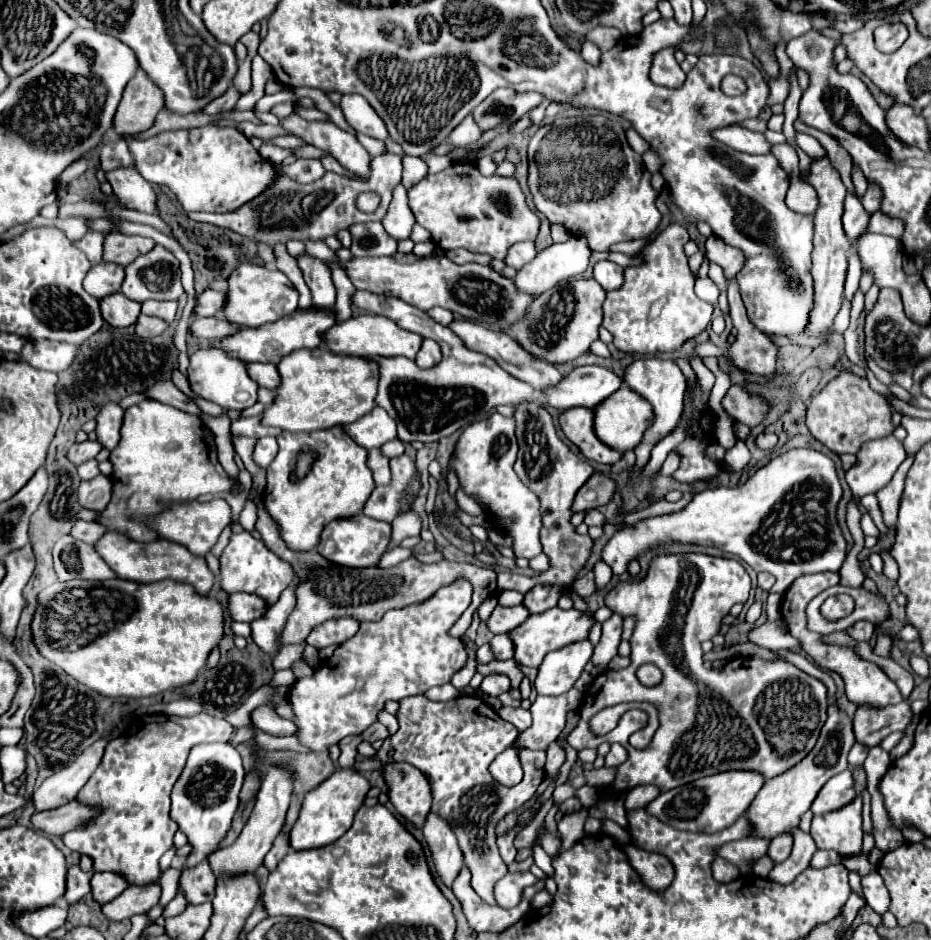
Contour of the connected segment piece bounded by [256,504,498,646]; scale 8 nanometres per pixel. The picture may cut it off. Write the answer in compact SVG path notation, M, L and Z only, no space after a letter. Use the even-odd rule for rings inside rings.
M258 506L258 522L256 522L256 530L260 532L264 544L278 554L282 560L288 560L290 564L294 564L294 570L298 574L296 582L296 608L288 618L288 624L282 632L282 646L284 644L294 644L294 642L302 642L310 630L318 624L322 624L328 618L336 618L336 616L354 616L356 620L364 622L364 620L380 620L388 610L392 608L404 608L410 604L420 604L422 600L432 598L440 588L464 578L470 580L470 584L474 586L474 598L472 604L468 606L468 610L458 618L458 622L450 628L450 636L454 638L462 638L466 628L472 622L472 614L478 610L478 606L488 598L498 594L496 590L496 572L492 568L484 568L484 566L476 566L476 564L460 564L460 562L434 562L434 564L424 564L420 560L416 560L414 556L410 556L408 560L400 562L394 568L382 570L376 566L370 568L346 568L346 566L338 566L338 564L330 564L328 560L324 560L316 550L306 552L306 554L298 554L292 552L290 548L286 548L286 544L282 542L282 538L278 536L278 526L270 520L270 516L264 512L264 506Z

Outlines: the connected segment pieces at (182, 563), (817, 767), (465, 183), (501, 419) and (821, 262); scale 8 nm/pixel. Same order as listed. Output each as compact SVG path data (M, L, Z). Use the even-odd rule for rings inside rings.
M104 534L96 544L94 550L102 556L102 560L116 572L118 578L132 580L132 582L158 582L158 580L176 580L176 582L186 582L194 586L198 594L208 594L208 590L214 584L214 574L206 566L206 560L202 556L190 554L182 544L174 544L170 540L154 540L150 544L138 544L128 540L122 534Z
M828 706L828 720L820 732L818 744L802 764L796 764L790 772L784 772L784 776L776 776L774 780L766 780L760 792L754 798L754 804L750 804L746 818L750 822L750 836L752 838L764 838L772 840L780 834L792 834L792 830L800 824L800 816L810 808L812 800L820 792L820 788L836 774L846 770L846 758L854 744L854 732L852 732L852 720L840 712L836 706Z
M458 160L438 174L428 174L410 188L408 206L416 222L432 234L432 242L442 250L466 248L502 260L512 244L536 240L540 230L540 220L526 206L518 180L498 174L482 176L474 160Z
M498 412L490 414L484 420L472 422L458 438L458 444L452 452L450 464L458 476L460 488L466 496L474 498L484 506L488 518L496 524L498 520L508 518L510 524L502 528L512 538L512 550L516 558L534 558L542 552L540 544L540 500L530 492L516 476L514 462L518 454L518 440L514 434L514 418L506 418Z
M820 158L812 162L808 182L818 192L820 206L814 214L814 252L812 252L812 276L814 276L814 312L810 314L810 328L804 334L818 336L822 330L832 326L834 316L842 304L844 280L846 280L846 266L848 266L848 252L852 248L846 232L842 230L842 202L846 196L846 188L832 168L828 158Z

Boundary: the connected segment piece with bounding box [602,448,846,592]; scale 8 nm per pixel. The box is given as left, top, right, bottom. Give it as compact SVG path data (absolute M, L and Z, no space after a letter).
M792 448L774 456L740 486L698 492L680 512L626 526L608 540L602 560L620 576L632 558L656 544L678 540L714 546L740 556L756 572L774 574L776 584L770 592L786 592L798 576L840 570L846 558L846 540L836 520L840 498L842 486L834 462L814 448Z

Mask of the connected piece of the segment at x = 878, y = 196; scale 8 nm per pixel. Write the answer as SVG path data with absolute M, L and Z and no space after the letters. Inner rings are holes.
M868 182L868 190L862 196L862 206L870 214L874 214L876 210L880 210L880 202L882 202L882 188L878 184L874 184L874 182Z

